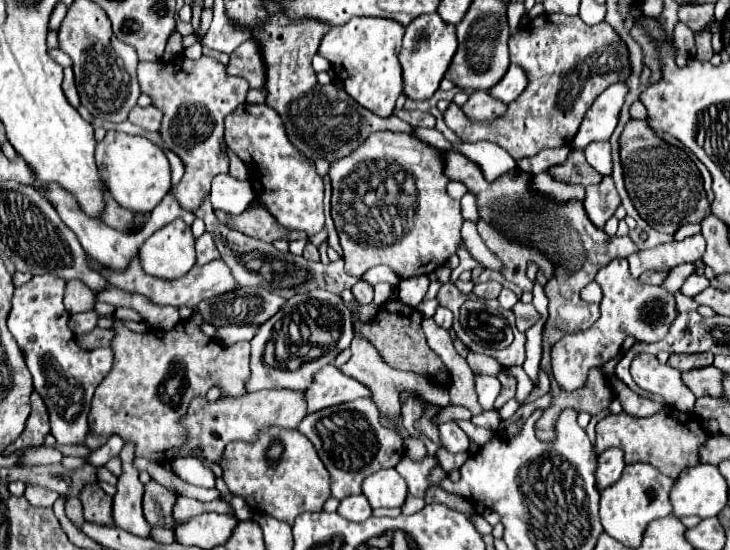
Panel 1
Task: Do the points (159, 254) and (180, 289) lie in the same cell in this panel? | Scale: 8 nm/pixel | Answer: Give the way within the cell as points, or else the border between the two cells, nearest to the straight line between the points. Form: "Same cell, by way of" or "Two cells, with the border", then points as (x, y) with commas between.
Two cells, with the border (138, 257), (143, 270), (149, 276), (168, 281), (182, 278), (196, 265)

